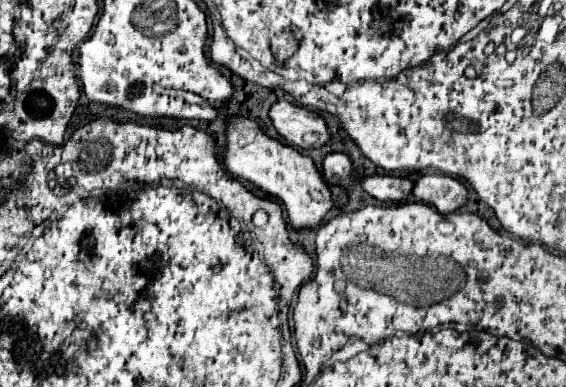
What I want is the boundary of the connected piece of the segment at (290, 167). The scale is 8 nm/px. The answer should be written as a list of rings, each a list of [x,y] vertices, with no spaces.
[[[239,117],[227,121],[227,151],[223,153],[223,159],[227,169],[235,177],[249,181],[261,191],[269,191],[287,205],[289,223],[293,231],[317,229],[327,211],[333,209],[333,197],[329,185],[325,183],[325,177],[321,169],[313,163],[313,159],[265,135],[259,129],[259,125],[251,119]]]

